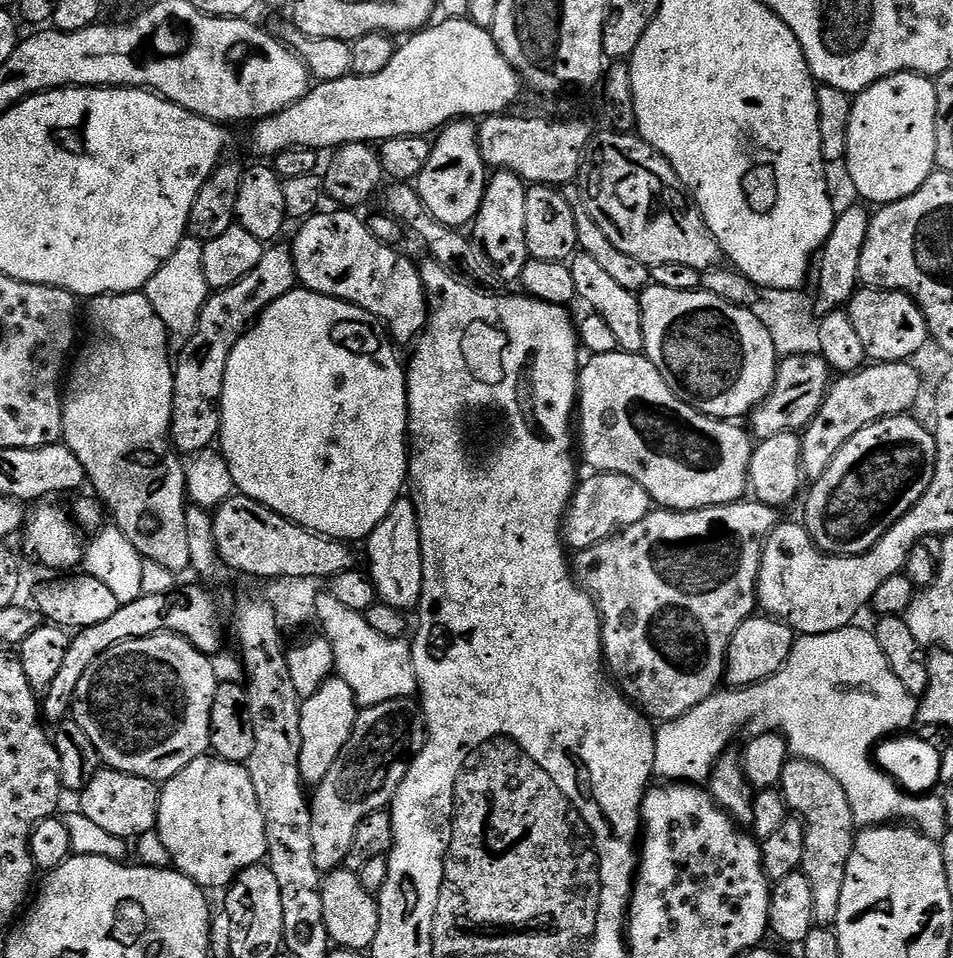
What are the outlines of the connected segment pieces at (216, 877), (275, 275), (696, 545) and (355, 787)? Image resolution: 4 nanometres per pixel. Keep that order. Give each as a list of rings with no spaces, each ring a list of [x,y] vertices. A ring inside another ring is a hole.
[[[212,754],[200,756],[174,778],[163,781],[160,788],[160,809],[156,828],[172,859],[171,867],[199,884],[205,890],[227,889],[238,873],[261,863],[268,855],[266,822],[254,794],[247,767],[231,764]]]
[[[280,243],[265,247],[262,262],[258,262],[258,266],[254,266],[246,278],[234,282],[234,286],[217,288],[209,295],[202,306],[196,333],[183,341],[181,348],[184,349],[180,357],[175,357],[170,439],[177,453],[201,452],[217,443],[220,434],[220,395],[234,346],[238,346],[262,312],[278,302],[278,298],[295,292],[298,287],[294,254],[287,243]]]
[[[737,502],[723,504],[713,508],[699,508],[696,512],[673,512],[671,510],[653,510],[646,518],[634,522],[630,527],[617,531],[607,540],[587,549],[580,560],[580,576],[589,592],[592,593],[597,608],[600,609],[602,642],[604,643],[604,662],[611,679],[621,692],[644,713],[656,722],[682,718],[694,706],[706,702],[721,687],[728,666],[728,647],[742,622],[746,622],[758,608],[758,574],[764,553],[764,541],[776,529],[778,523],[777,509],[759,502]]]
[[[415,699],[382,702],[382,706],[365,708],[357,715],[350,742],[310,796],[314,862],[320,873],[334,872],[343,865],[358,822],[366,814],[385,811],[391,805],[402,778],[406,778],[408,768],[427,740],[424,709]]]

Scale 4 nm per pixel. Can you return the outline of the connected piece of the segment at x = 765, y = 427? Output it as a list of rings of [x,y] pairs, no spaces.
[[[789,354],[779,361],[772,392],[750,413],[750,432],[757,441],[774,438],[783,432],[799,433],[818,414],[824,394],[830,387],[830,369],[821,355],[797,356]]]

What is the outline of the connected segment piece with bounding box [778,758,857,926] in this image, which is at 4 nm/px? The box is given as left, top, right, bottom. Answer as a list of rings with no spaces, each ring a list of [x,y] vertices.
[[[789,758],[782,770],[778,790],[784,795],[789,813],[799,816],[804,824],[806,846],[802,849],[800,871],[814,894],[814,918],[820,926],[835,925],[838,906],[842,899],[842,886],[846,883],[846,862],[857,838],[854,814],[850,810],[850,798],[842,790],[842,782],[830,774],[818,762]]]

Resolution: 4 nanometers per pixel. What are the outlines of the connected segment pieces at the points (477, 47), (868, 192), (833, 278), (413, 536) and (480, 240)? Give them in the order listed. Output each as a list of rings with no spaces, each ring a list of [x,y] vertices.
[[[444,18],[441,21],[441,24],[433,23],[409,35],[397,47],[386,70],[369,76],[349,74],[337,80],[317,83],[312,91],[306,94],[306,98],[302,98],[302,102],[282,110],[277,116],[259,121],[252,132],[252,148],[260,155],[257,157],[274,158],[287,148],[335,150],[343,144],[383,142],[399,136],[427,137],[432,134],[428,132],[434,131],[435,128],[443,129],[454,120],[507,113],[511,109],[508,107],[520,96],[522,81],[508,59],[498,50],[491,31],[478,26],[470,18]]]
[[[899,72],[859,93],[850,114],[847,164],[857,197],[869,205],[893,204],[914,194],[936,168],[935,83],[916,72]]]
[[[855,203],[849,208],[841,207],[837,211],[836,221],[830,230],[830,238],[826,238],[823,248],[818,253],[820,273],[816,276],[816,292],[814,291],[817,317],[841,311],[847,305],[852,293],[861,287],[862,246],[866,246],[866,234],[870,234],[872,216],[863,203]]]
[[[415,499],[396,500],[394,506],[390,506],[390,514],[386,514],[386,518],[382,518],[382,522],[378,522],[376,529],[366,537],[367,544],[367,567],[379,603],[394,606],[394,610],[405,614],[411,613],[411,608],[412,611],[419,609],[422,598],[422,550]]]
[[[496,170],[488,177],[482,206],[470,228],[470,235],[488,259],[492,272],[500,280],[519,281],[530,257],[526,246],[526,194],[529,185],[513,172]]]

